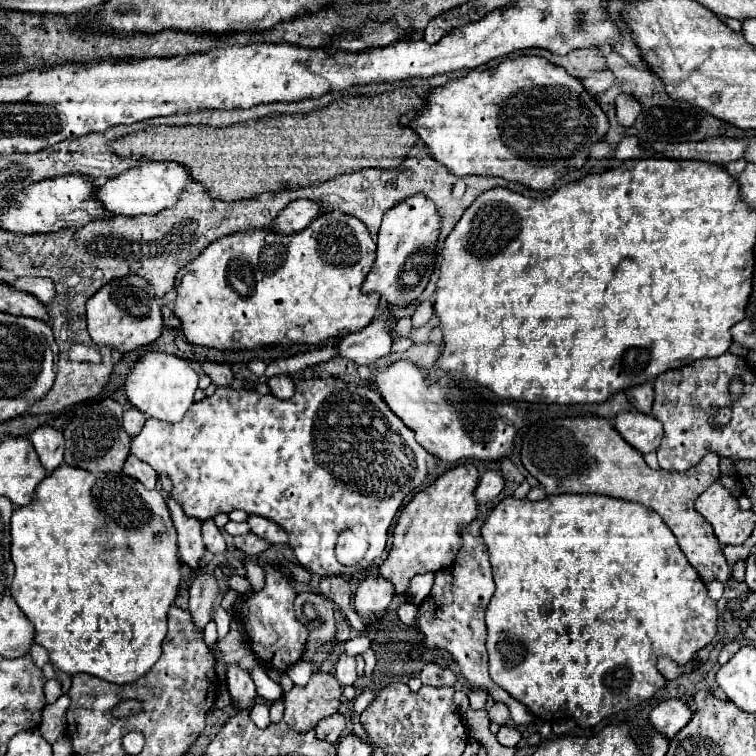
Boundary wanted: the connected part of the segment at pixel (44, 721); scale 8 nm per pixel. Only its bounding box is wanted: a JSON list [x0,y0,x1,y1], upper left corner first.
[41,694,69,744]

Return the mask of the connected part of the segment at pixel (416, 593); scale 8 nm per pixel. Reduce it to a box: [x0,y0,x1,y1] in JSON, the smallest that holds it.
[407,574,435,604]

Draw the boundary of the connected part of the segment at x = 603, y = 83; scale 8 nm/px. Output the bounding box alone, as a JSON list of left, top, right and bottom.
[579,70,615,96]

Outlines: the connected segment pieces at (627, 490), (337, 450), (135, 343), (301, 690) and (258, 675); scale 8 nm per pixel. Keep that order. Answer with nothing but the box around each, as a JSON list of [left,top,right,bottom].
[[521,416,729,586],[131,376,437,576],[87,274,163,354],[283,672,341,732],[249,666,283,702]]

